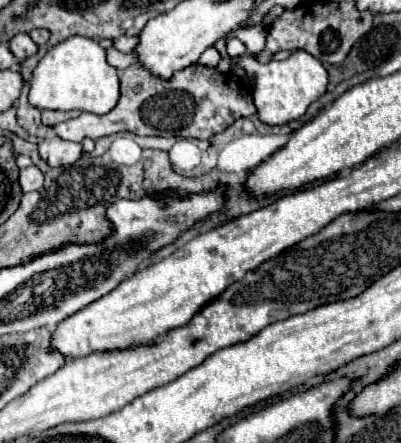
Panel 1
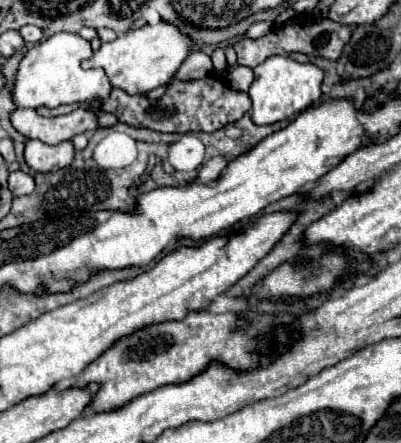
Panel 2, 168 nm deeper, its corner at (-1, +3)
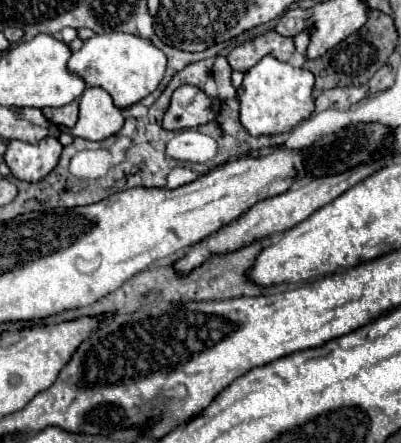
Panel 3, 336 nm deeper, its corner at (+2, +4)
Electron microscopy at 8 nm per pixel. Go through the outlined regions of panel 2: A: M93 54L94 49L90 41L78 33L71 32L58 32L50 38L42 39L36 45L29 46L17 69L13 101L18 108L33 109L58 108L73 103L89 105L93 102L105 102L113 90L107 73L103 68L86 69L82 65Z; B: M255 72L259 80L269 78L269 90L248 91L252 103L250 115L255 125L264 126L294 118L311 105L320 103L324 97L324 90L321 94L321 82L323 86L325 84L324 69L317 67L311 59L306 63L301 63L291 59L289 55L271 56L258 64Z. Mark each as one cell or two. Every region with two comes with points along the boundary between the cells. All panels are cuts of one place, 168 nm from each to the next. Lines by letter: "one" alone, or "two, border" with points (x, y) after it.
A: one
B: one

